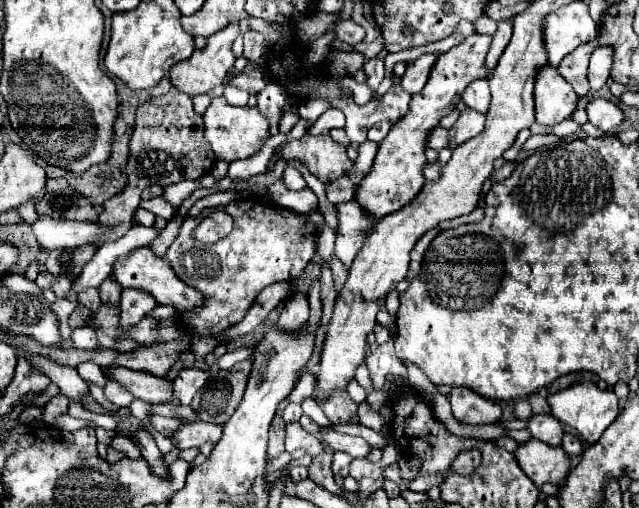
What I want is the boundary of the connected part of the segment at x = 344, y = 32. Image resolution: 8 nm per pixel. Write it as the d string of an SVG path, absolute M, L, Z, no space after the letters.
M344 20L344 22L340 22L340 24L336 26L336 36L338 36L338 40L354 46L354 44L360 44L360 42L364 40L366 32L364 32L364 28L362 28L360 24L356 24L354 20Z

